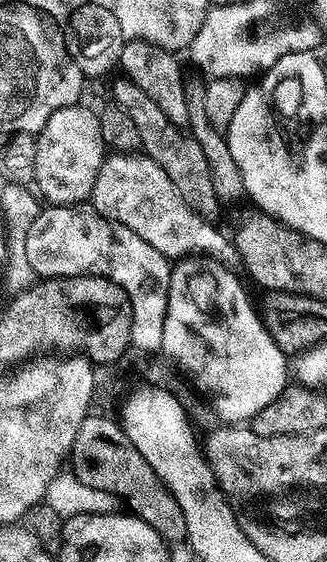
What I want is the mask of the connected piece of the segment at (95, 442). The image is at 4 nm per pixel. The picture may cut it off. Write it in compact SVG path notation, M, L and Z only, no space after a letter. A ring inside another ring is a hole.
M97 412L90 413L88 418L83 420L83 424L79 424L79 432L75 436L75 444L73 445L73 452L71 455L71 464L74 464L73 467L74 473L77 475L81 481L86 482L89 486L93 488L99 488L103 492L111 492L112 494L117 495L118 499L131 502L135 508L133 508L136 517L143 519L143 521L148 524L151 528L155 528L155 532L157 535L163 539L165 539L166 543L174 544L173 542L182 541L185 538L185 533L187 532L187 520L183 518L183 508L180 507L180 504L177 502L175 496L172 491L168 489L165 482L162 481L160 475L156 474L154 470L151 468L151 464L147 464L147 460L143 460L143 456L139 456L139 452L135 448L135 444L131 444L131 440L125 434L125 431L121 428L120 421L114 420L113 422L109 418L104 418L103 415L97 414Z

